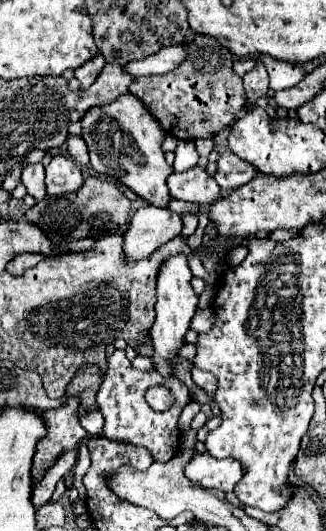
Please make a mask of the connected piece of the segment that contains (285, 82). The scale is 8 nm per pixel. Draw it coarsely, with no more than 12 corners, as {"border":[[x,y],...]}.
{"border":[[267,54],[265,62],[269,88],[291,88],[305,76],[301,66],[285,64]]}

